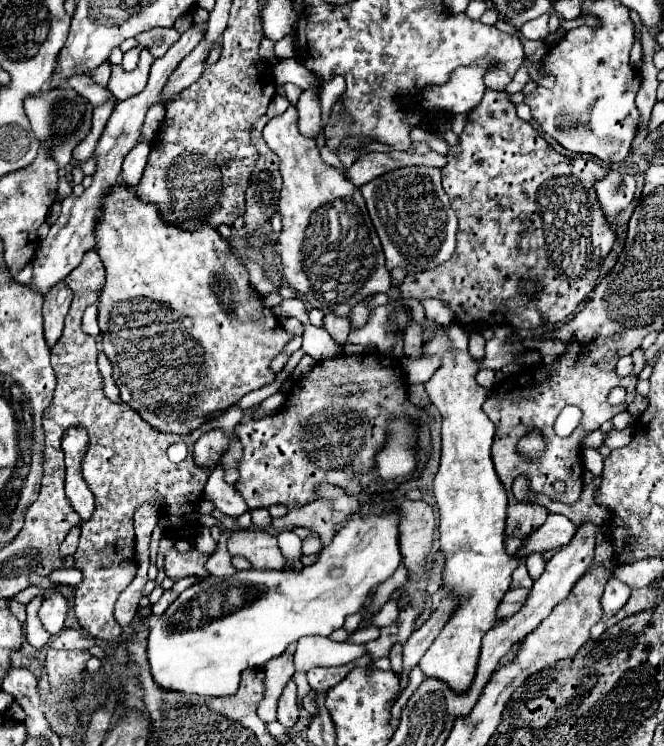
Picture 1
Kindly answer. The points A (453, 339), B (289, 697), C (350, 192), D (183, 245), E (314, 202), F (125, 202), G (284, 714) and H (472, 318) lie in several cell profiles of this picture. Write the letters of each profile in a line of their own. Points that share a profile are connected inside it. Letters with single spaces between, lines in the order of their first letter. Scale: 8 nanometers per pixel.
A
B G
C E
D F
H

